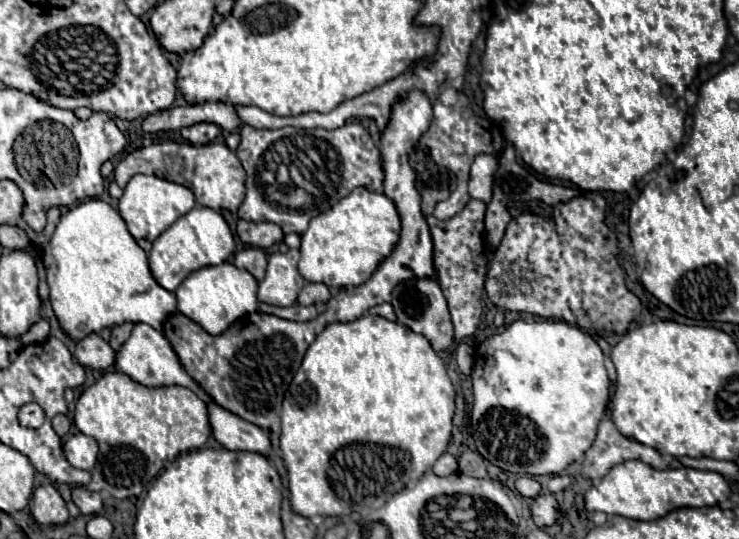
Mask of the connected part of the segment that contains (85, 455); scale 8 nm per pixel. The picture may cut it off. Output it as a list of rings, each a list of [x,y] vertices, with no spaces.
[[[69,434],[63,440],[63,454],[75,468],[91,470],[97,462],[97,452],[97,442],[85,434]]]

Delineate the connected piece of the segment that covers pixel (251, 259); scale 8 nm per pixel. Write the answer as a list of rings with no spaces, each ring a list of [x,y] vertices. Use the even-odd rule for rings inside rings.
[[[245,248],[245,250],[239,250],[235,254],[235,262],[233,264],[237,268],[243,268],[243,270],[251,272],[253,278],[257,282],[261,282],[261,278],[265,276],[265,268],[267,268],[267,256],[259,248]]]

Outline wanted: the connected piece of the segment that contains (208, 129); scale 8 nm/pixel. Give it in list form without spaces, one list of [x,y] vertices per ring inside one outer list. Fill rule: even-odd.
[[[193,124],[189,128],[183,128],[181,130],[181,136],[191,142],[191,144],[207,144],[207,142],[213,142],[217,136],[221,134],[221,128],[217,124]]]

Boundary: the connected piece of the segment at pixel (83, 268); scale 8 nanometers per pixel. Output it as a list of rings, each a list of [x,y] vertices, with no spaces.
[[[85,200],[65,212],[51,236],[49,246],[43,250],[43,262],[47,268],[47,282],[51,288],[49,300],[55,310],[55,316],[61,328],[73,338],[79,340],[91,332],[101,332],[123,322],[123,300],[133,294],[147,292],[155,286],[155,278],[147,264],[147,254],[139,248],[135,238],[129,234],[121,214],[103,200]]]

